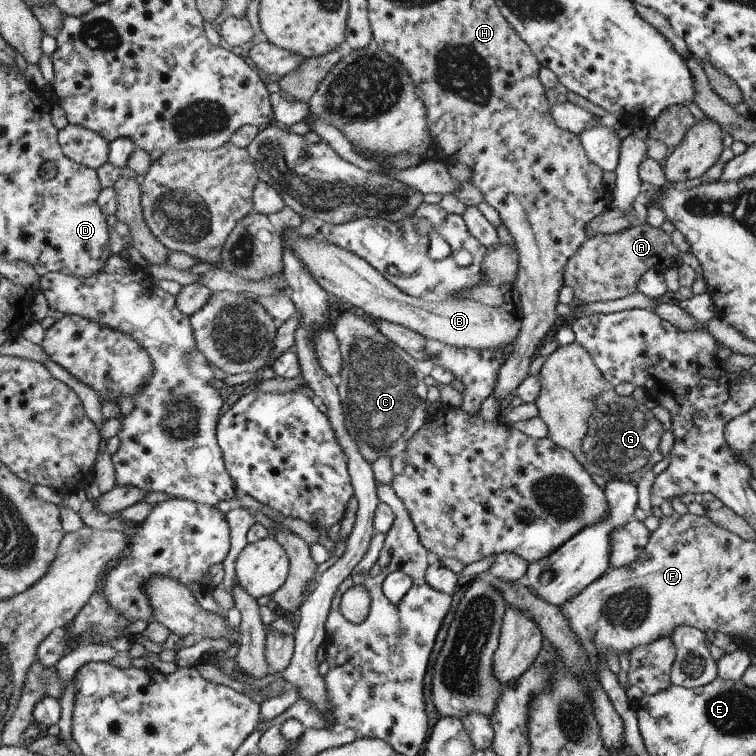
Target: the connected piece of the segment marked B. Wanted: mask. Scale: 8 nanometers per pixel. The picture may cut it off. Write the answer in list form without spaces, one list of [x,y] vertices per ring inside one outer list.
[[[286,227],[282,231],[281,242],[286,244],[286,248],[290,248],[300,264],[307,266],[310,276],[330,295],[339,298],[339,301],[350,303],[353,308],[363,313],[365,316],[371,317],[373,320],[388,320],[388,322],[400,324],[413,330],[426,340],[436,340],[442,343],[450,344],[458,348],[474,348],[476,350],[502,350],[507,353],[510,346],[515,343],[519,333],[521,332],[521,320],[519,314],[506,312],[502,308],[492,308],[474,300],[456,298],[450,301],[428,301],[423,298],[408,296],[399,288],[396,288],[391,282],[388,282],[378,270],[368,264],[366,260],[357,256],[353,252],[340,248],[336,244],[332,244],[319,235],[313,238],[306,238],[299,234],[297,228]]]

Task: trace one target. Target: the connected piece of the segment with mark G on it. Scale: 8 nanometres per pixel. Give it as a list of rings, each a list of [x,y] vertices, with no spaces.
[[[575,341],[573,344],[568,345],[560,345],[550,356],[547,356],[546,360],[544,360],[544,364],[539,372],[540,379],[540,394],[536,399],[535,405],[538,407],[539,417],[546,423],[548,428],[548,438],[556,444],[556,446],[560,446],[560,448],[564,448],[566,450],[570,450],[574,456],[576,456],[576,460],[582,464],[582,466],[586,469],[586,472],[591,476],[600,476],[600,478],[604,478],[606,482],[610,480],[624,480],[626,482],[639,482],[642,476],[652,475],[655,471],[655,466],[663,459],[662,453],[658,449],[658,445],[660,442],[661,435],[665,432],[664,426],[658,418],[652,414],[650,416],[650,420],[646,420],[643,413],[638,410],[638,404],[634,400],[633,397],[625,397],[616,394],[615,387],[611,384],[608,384],[608,381],[604,378],[603,374],[600,372],[600,369],[594,364],[592,357],[588,354],[588,350],[582,346],[582,344],[577,344]]]

